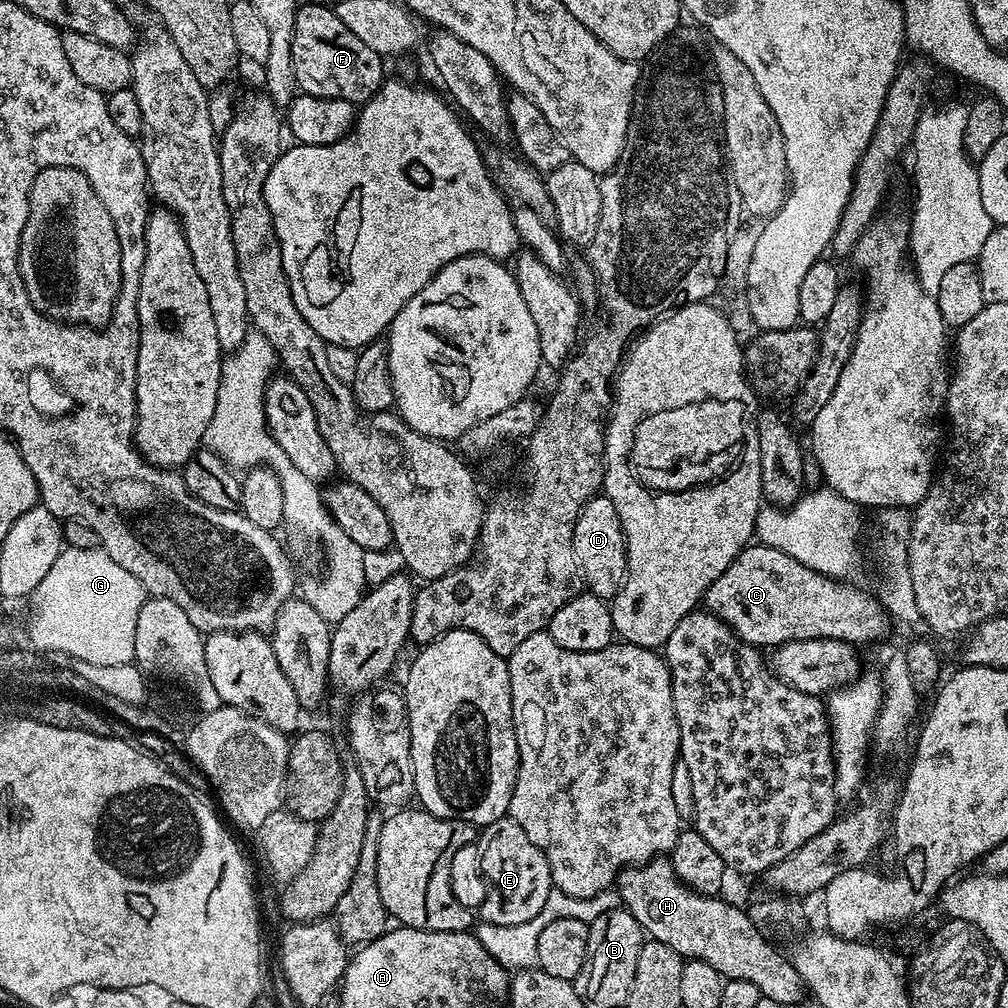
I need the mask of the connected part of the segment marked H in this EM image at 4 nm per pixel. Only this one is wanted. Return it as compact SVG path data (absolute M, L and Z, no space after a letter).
M657 858L651 860L649 864L642 864L635 868L625 868L623 872L620 873L618 877L618 891L620 894L621 905L630 914L634 914L634 918L638 923L644 927L645 933L651 939L657 940L658 942L666 942L666 946L670 946L670 950L678 950L678 954L690 960L701 960L702 962L710 962L710 966L714 966L714 970L718 970L718 974L722 974L725 980L741 980L742 982L751 982L753 986L758 986L761 997L766 1000L773 1000L774 1002L782 1002L785 1006L792 1006L799 1002L803 996L806 996L806 989L802 978L794 970L791 959L787 955L784 956L767 940L765 933L762 931L760 925L755 924L747 916L745 909L739 904L727 904L724 898L720 896L703 896L698 894L693 890L693 888L688 888L683 882L678 878L678 874L674 874L674 866L672 865L671 859L668 858Z

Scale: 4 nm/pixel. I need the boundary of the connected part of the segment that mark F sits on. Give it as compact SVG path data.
M301 3L297 7L292 57L296 87L306 96L345 100L363 106L386 79L382 56L362 42L328 4Z

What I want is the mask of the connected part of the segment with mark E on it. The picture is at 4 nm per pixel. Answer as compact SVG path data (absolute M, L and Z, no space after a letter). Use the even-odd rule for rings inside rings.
M510 818L483 825L474 848L480 851L480 872L484 875L484 901L480 912L478 908L479 919L494 926L529 922L542 910L554 888L546 854L542 854L542 850L526 838L526 830Z

